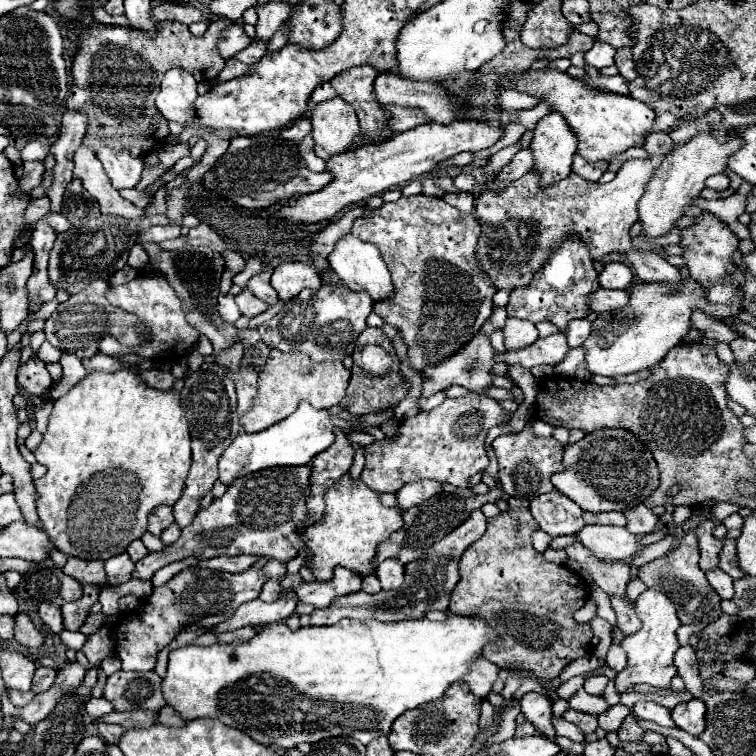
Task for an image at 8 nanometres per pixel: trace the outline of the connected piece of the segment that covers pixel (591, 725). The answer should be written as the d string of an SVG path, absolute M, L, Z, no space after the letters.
M570 708L570 710L564 712L562 718L576 724L584 734L592 734L598 728L598 716L596 714L584 714L584 712L578 712L578 710Z

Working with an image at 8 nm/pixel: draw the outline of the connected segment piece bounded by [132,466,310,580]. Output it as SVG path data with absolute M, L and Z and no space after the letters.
M290 466L290 468L268 468L246 478L236 478L224 496L214 498L208 508L200 508L194 522L184 528L178 542L166 546L160 552L150 552L146 558L136 562L132 578L148 580L156 570L170 562L196 556L216 558L216 556L238 556L256 554L266 558L276 558L288 562L298 554L308 552L302 538L298 536L298 526L306 520L306 498L310 488L310 466Z

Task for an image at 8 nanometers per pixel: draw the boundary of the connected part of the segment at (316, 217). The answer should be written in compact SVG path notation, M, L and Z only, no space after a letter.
M458 122L456 124L424 124L416 126L408 132L402 132L400 136L392 136L384 144L364 144L356 148L356 152L336 154L328 160L328 172L334 174L334 182L330 182L320 192L300 196L296 200L290 200L288 204L280 206L280 210L274 214L278 220L286 220L288 224L310 224L320 220L334 218L342 208L362 202L370 196L382 194L384 190L390 190L394 186L400 186L404 182L410 182L426 172L430 172L438 162L460 154L464 150L478 152L484 148L490 148L498 138L502 136L502 128L492 128L488 124L480 122Z

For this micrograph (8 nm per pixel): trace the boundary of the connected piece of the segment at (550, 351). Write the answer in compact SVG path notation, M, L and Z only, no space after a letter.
M558 332L558 334L546 336L546 338L538 338L532 346L522 348L522 350L496 352L496 362L518 364L522 368L532 368L532 366L538 366L538 364L556 366L556 364L562 362L566 352L568 352L566 334Z

